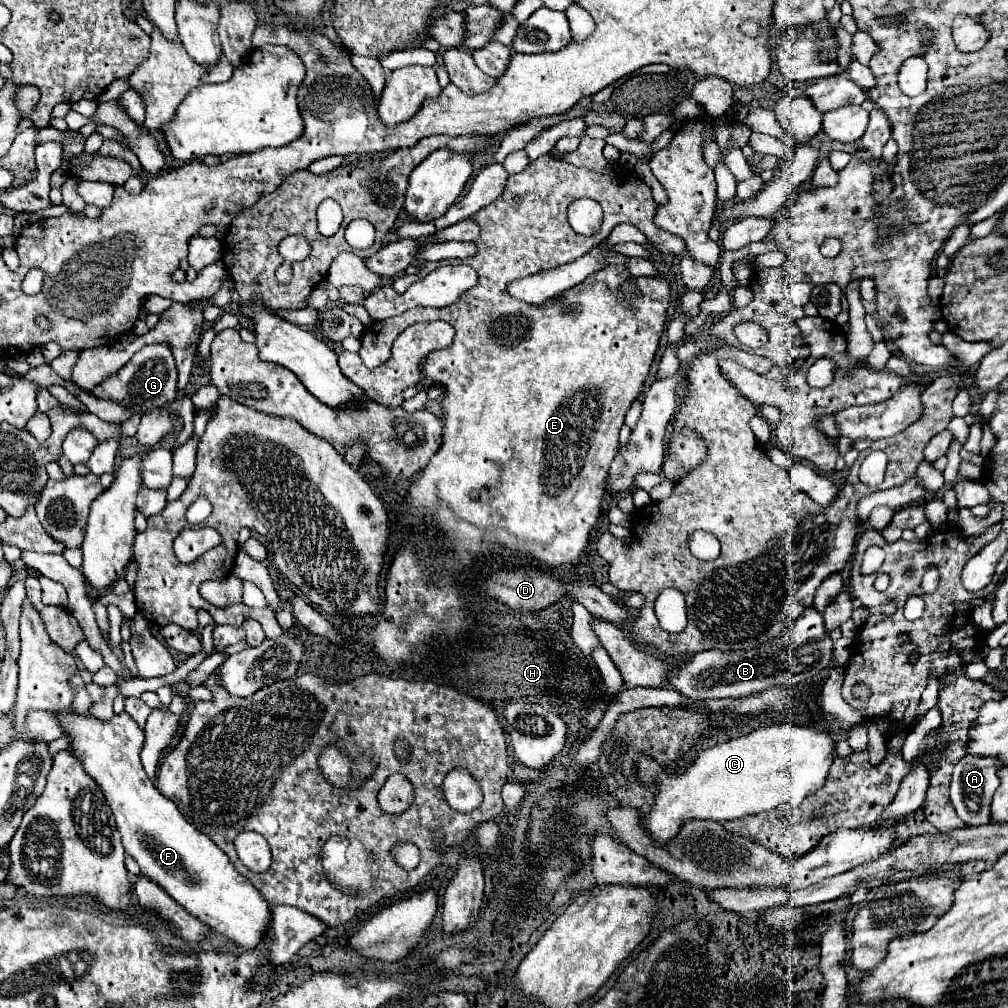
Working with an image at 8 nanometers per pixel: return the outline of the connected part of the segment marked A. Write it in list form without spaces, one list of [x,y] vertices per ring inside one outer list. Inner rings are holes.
[[[966,755],[962,757],[956,767],[954,767],[954,775],[952,775],[952,785],[950,785],[950,801],[958,813],[958,817],[966,823],[966,825],[984,825],[990,823],[990,801],[994,791],[1000,785],[1000,779],[996,775],[998,771],[998,759],[990,759],[990,757],[974,757],[974,755]]]

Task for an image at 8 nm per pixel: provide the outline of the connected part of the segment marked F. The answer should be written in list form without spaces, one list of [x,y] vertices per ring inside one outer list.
[[[62,713],[60,717],[62,717],[64,731],[72,739],[72,749],[82,759],[82,765],[84,765],[86,773],[92,779],[96,779],[96,783],[102,787],[102,791],[106,795],[106,801],[112,807],[112,813],[116,817],[116,827],[118,827],[118,831],[122,835],[124,849],[126,849],[126,853],[132,859],[136,859],[136,863],[140,865],[140,871],[146,877],[150,877],[152,881],[160,883],[160,887],[164,887],[164,891],[174,901],[178,901],[190,915],[194,915],[202,923],[210,925],[214,931],[218,931],[224,937],[236,941],[244,949],[256,947],[258,941],[262,939],[262,935],[268,931],[266,927],[270,927],[270,911],[268,911],[266,899],[258,893],[258,889],[254,889],[254,885],[248,879],[244,879],[240,873],[236,873],[234,865],[220,851],[220,847],[208,835],[198,833],[182,817],[182,813],[178,811],[176,803],[166,799],[154,787],[154,783],[148,779],[148,775],[144,773],[142,763],[138,759],[138,755],[142,751],[144,733],[134,723],[134,719],[130,719],[130,715],[126,715],[126,713],[114,715],[106,723],[98,721],[98,719],[92,719],[92,717],[76,715],[76,713],[74,715]]]

